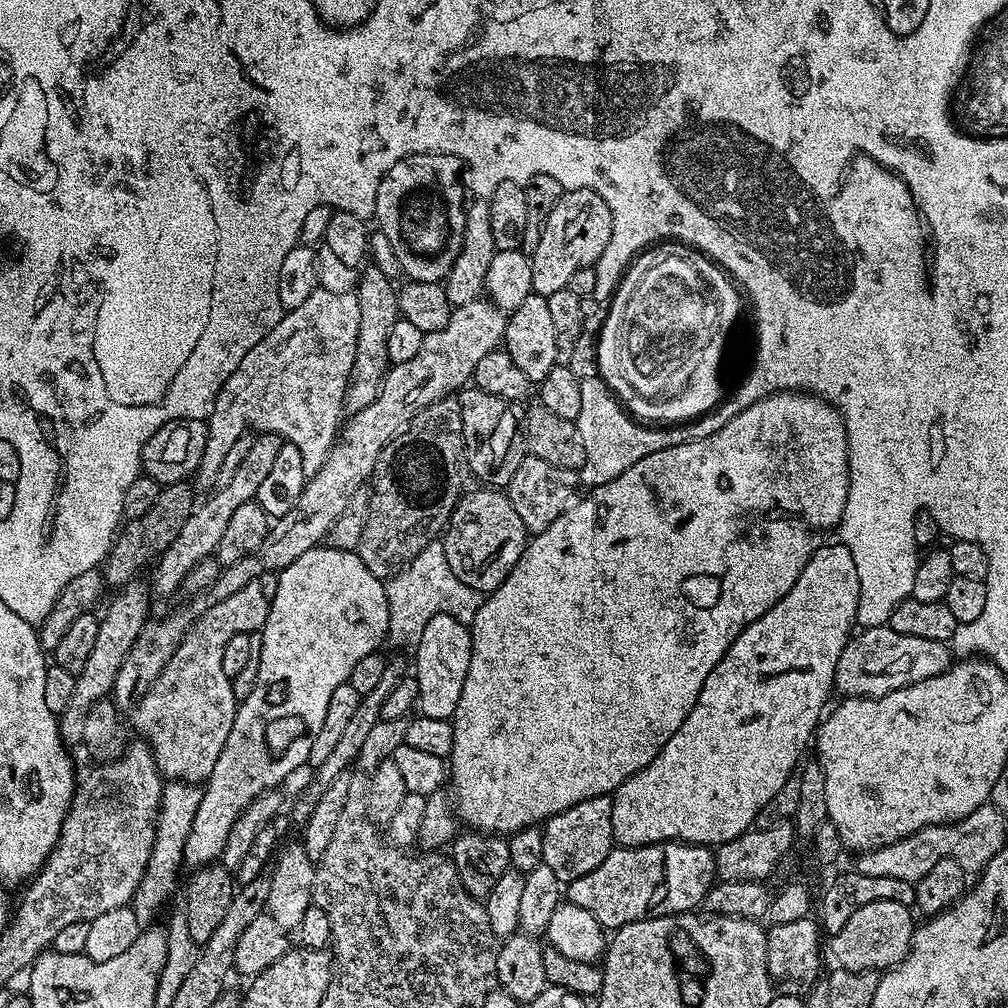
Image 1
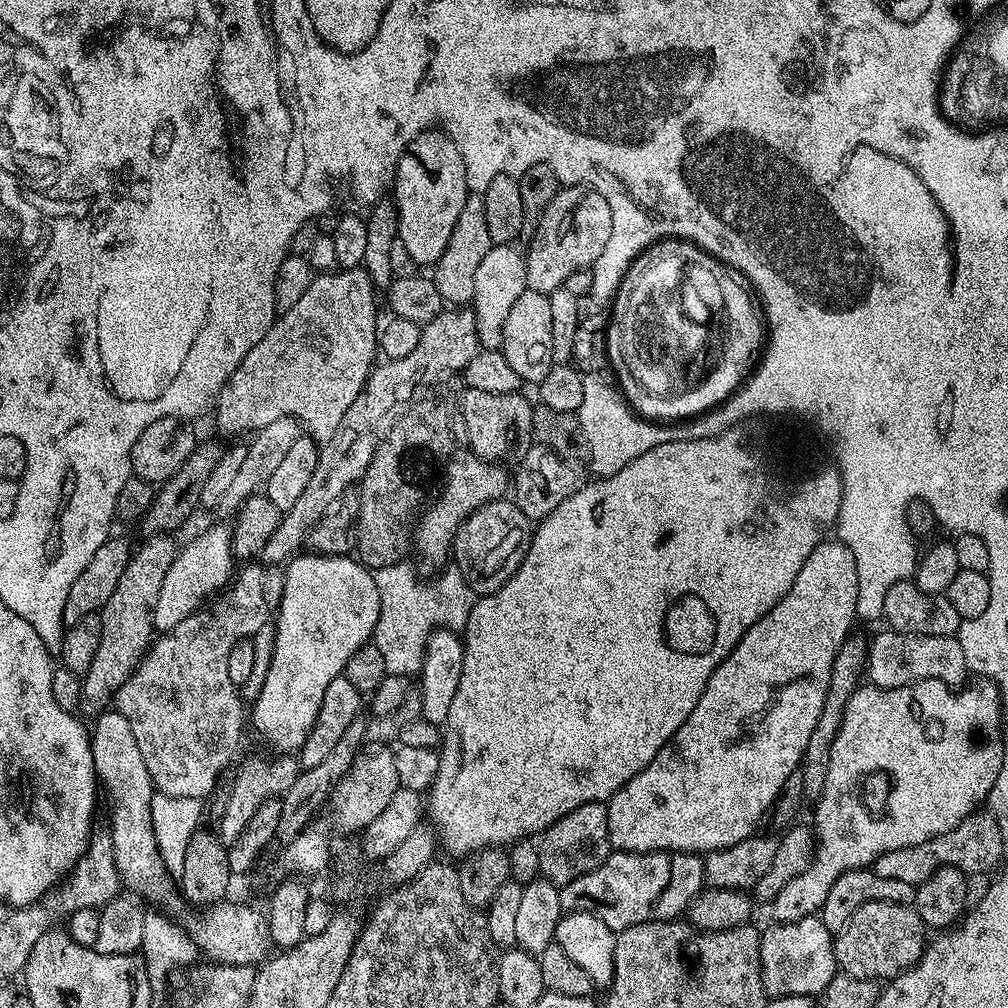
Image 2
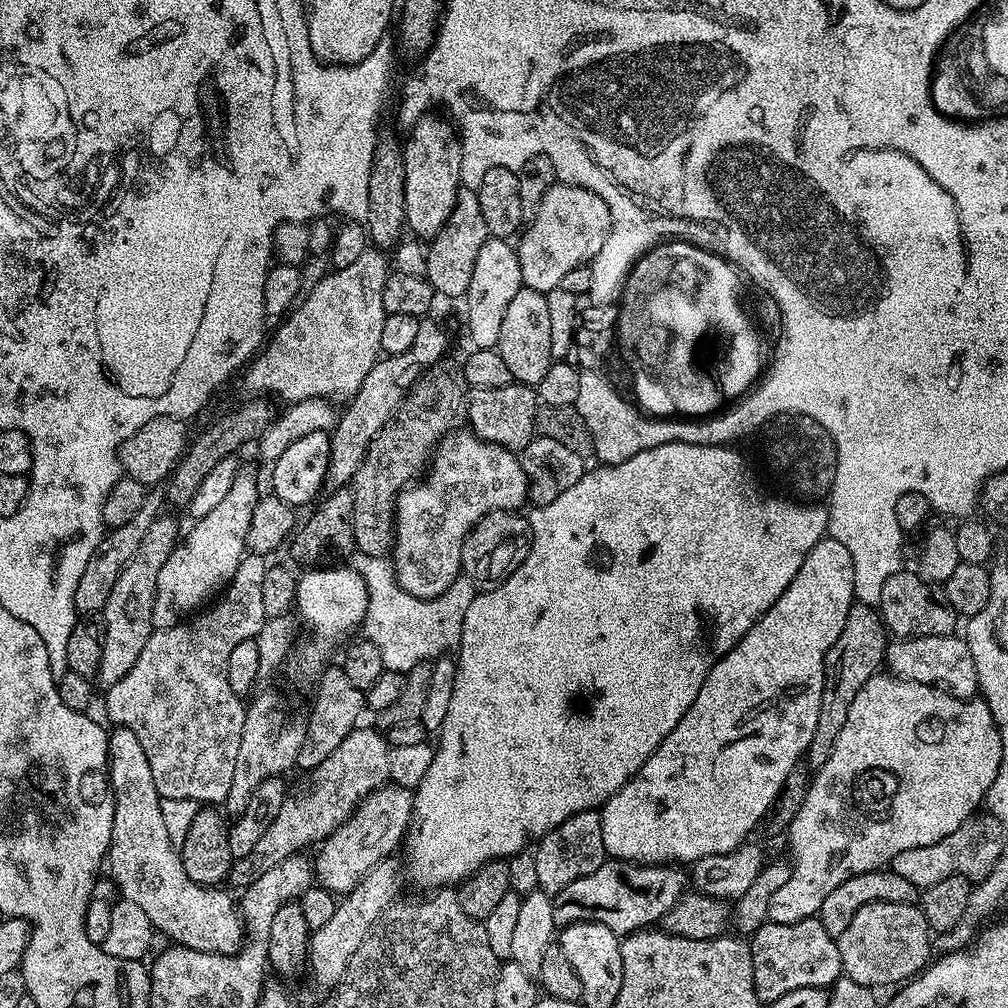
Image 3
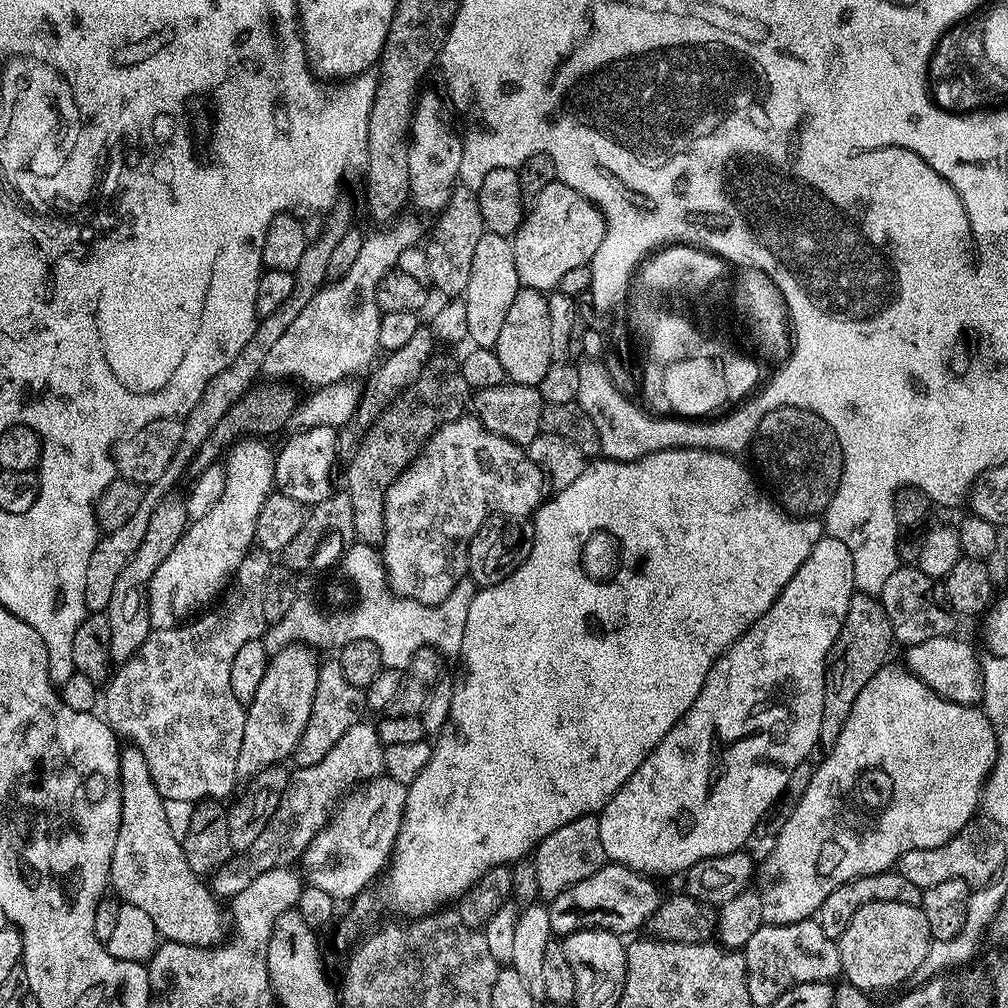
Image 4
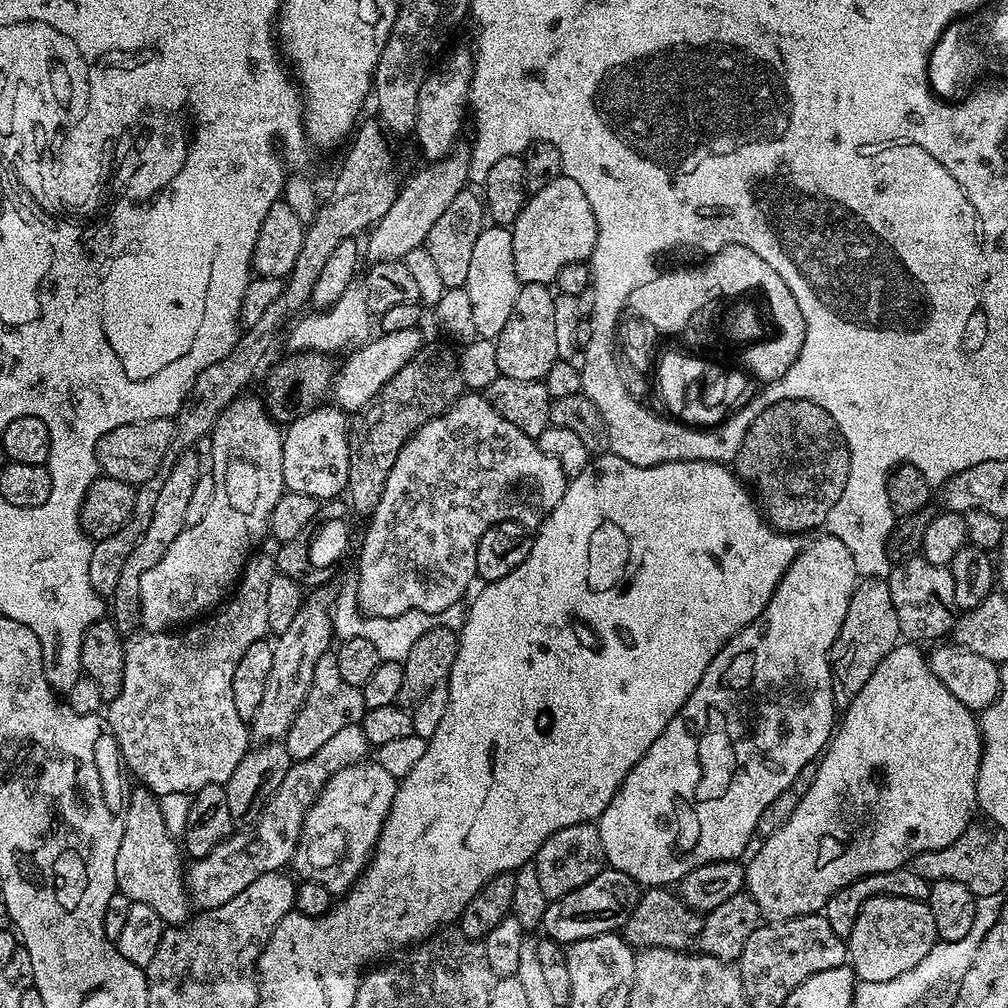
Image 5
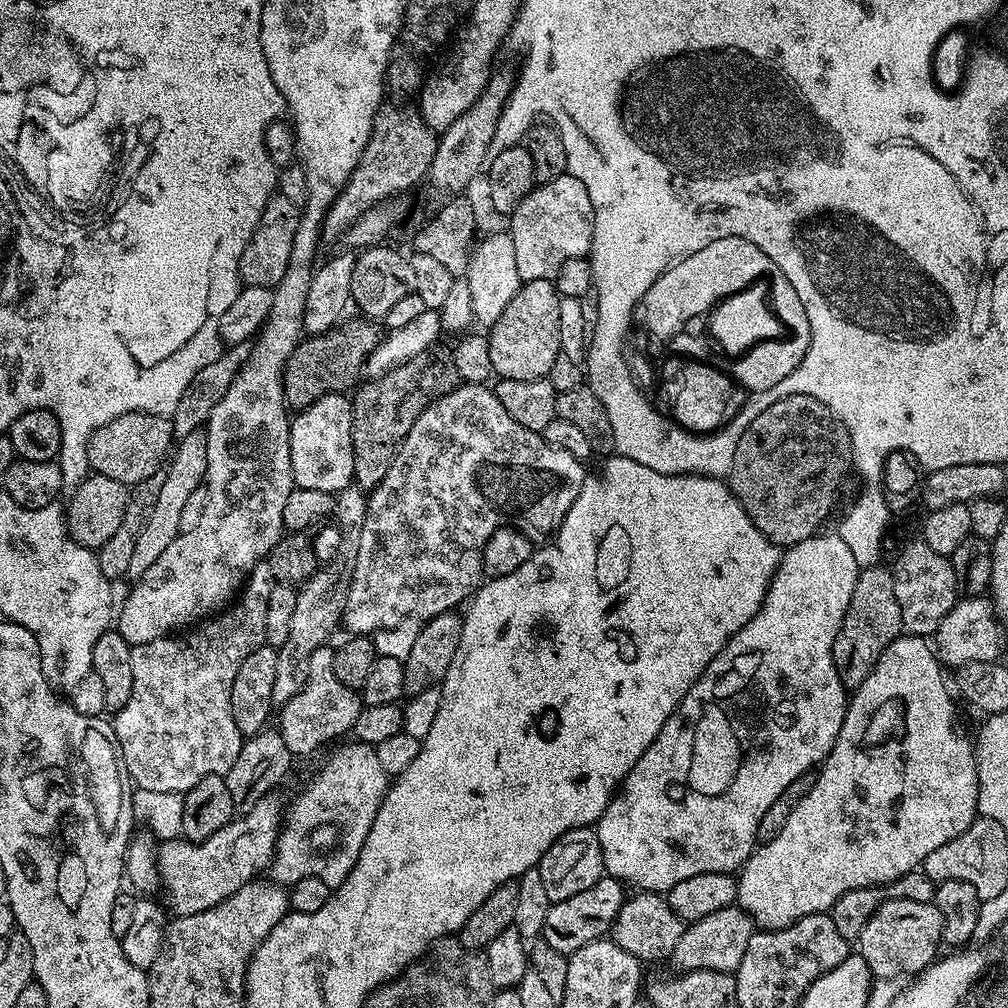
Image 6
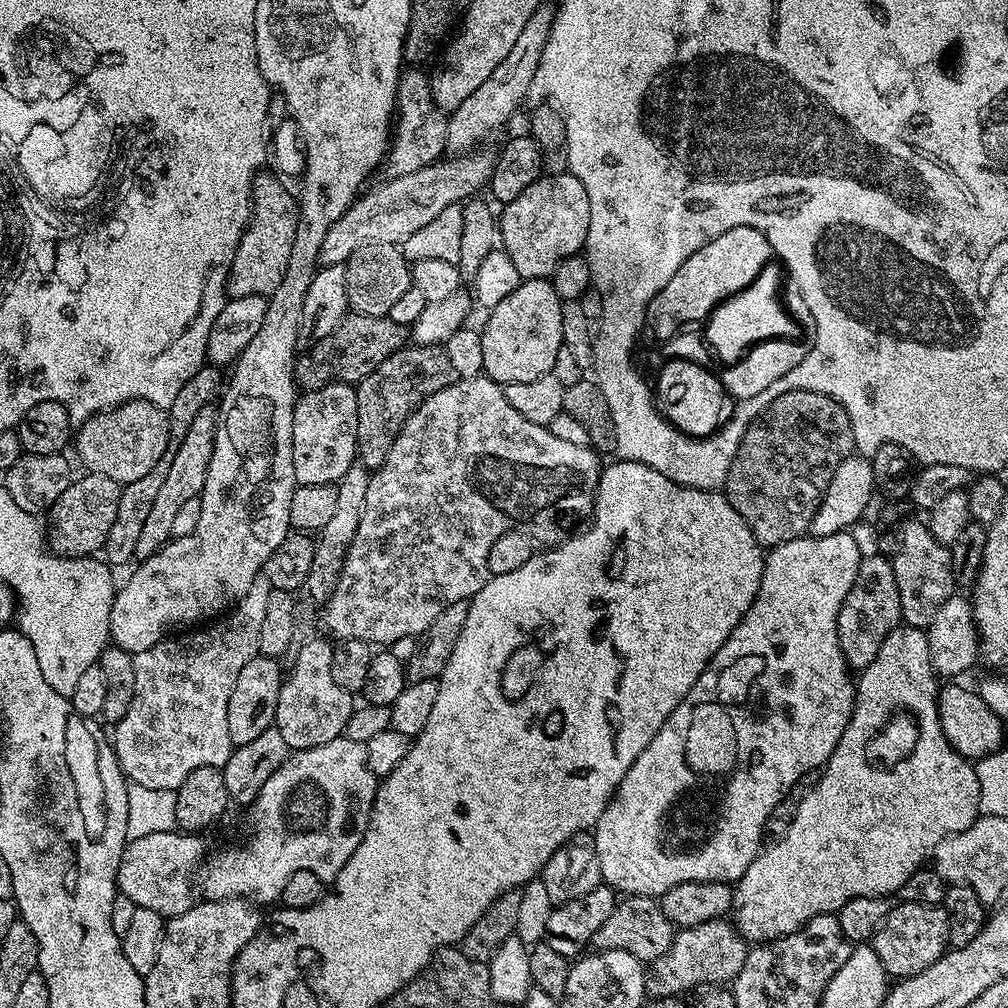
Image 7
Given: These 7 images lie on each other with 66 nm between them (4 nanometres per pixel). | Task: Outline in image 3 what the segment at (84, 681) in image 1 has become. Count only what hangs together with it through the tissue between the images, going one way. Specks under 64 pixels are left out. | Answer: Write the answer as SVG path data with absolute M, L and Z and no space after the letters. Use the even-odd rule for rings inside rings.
M161 514L154 522L150 522L150 530L142 537L138 545L138 554L118 574L118 582L114 582L114 590L110 590L110 598L106 598L106 606L102 613L104 622L104 641L102 642L102 662L94 677L101 689L107 690L114 682L121 680L138 662L138 654L142 654L142 646L153 634L152 615L154 614L154 598L158 586L158 570L174 554L177 544L182 539L182 528L172 516Z

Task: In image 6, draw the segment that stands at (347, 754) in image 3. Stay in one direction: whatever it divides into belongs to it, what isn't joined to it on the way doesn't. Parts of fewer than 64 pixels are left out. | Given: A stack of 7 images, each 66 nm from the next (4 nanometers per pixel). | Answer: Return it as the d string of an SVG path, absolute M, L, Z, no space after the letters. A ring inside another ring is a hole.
M269 794L252 812L232 819L218 834L212 834L201 844L193 844L187 838L163 841L156 850L156 866L167 907L176 916L202 914L202 910L218 906L230 894L242 890L242 886L253 883L259 877L256 875L271 865L276 854L276 839L280 837L285 811L276 794Z

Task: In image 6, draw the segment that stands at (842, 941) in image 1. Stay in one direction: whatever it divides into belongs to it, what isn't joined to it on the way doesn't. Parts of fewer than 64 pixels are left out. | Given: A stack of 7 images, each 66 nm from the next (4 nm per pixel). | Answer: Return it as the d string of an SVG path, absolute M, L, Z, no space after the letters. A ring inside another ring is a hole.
M888 900L874 910L874 914L862 926L858 941L858 955L878 980L900 980L915 977L937 959L936 951L942 948L942 914L938 914L935 903L910 902L909 900Z

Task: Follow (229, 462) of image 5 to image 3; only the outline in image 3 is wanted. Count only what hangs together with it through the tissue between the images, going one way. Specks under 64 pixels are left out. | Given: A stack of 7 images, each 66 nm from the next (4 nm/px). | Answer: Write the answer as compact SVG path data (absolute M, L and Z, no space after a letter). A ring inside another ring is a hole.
M244 470L237 471L226 499L215 510L210 510L206 518L195 521L189 532L187 529L174 554L170 554L162 570L158 570L158 586L152 615L153 629L172 628L181 623L182 618L203 609L215 592L222 591L228 580L235 578L236 571L240 568L240 559L246 556L250 514L254 514L254 506L261 495L262 489L256 485L255 478Z

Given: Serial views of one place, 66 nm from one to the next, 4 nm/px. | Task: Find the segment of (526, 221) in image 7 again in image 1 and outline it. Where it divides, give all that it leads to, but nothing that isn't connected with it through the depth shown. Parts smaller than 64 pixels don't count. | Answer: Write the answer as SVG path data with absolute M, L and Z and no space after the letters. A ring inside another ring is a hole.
M589 188L565 191L549 209L535 239L536 249L530 252L532 292L537 296L549 296L567 288L577 270L591 268L603 261L606 246L612 240L610 206L606 206L603 198Z

